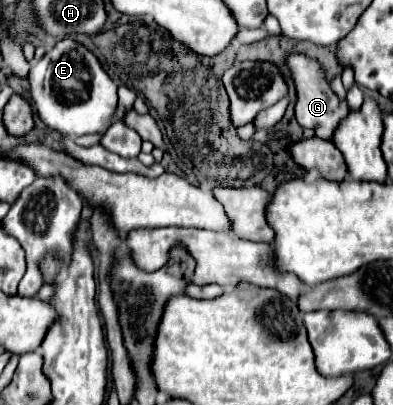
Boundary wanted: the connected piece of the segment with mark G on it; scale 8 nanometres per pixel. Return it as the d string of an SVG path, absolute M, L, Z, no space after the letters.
M291 51L285 57L285 65L287 65L289 73L291 73L291 79L293 79L295 91L297 91L297 103L295 103L297 123L303 129L313 129L317 137L329 139L329 135L333 133L333 127L337 127L337 123L349 113L347 101L339 99L333 93L331 83L329 83L327 75L325 75L325 69L321 67L321 63L317 59L307 57L303 53L297 53L297 51Z

